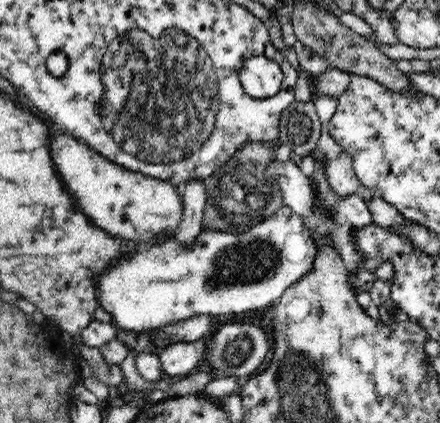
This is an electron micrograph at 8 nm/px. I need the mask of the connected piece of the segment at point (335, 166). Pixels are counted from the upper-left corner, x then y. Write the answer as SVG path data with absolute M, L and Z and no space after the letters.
M342 151L334 160L325 160L325 175L328 185L338 198L354 195L361 182L353 169L351 156Z

